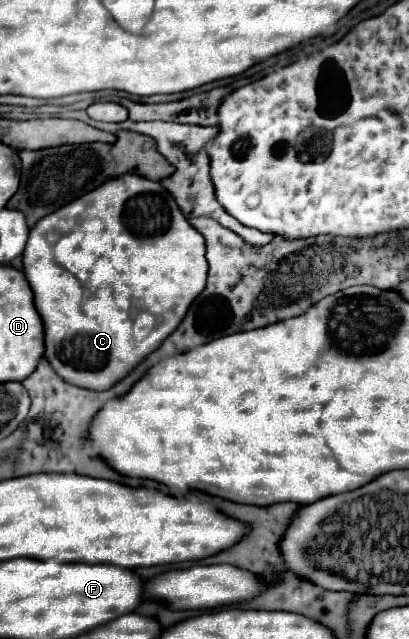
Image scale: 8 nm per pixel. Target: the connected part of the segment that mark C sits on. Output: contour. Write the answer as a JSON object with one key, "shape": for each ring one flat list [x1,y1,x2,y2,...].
{"shape":[[123,175,121,179,113,179,105,183,103,187,87,193,85,197,61,207,59,211,43,217,37,221,37,225,29,231,29,241,23,253,23,273,33,289,33,301,35,309,41,315,43,327,45,327,45,359,53,367,53,371,65,379,71,385,83,387,83,389,95,389,95,391,105,391,111,389,117,381,121,381,125,375,129,375,149,353,153,353,173,329,183,321,189,305,195,301,195,297,205,289,205,279,207,279,207,259,205,259,205,239,201,233,197,233,189,221,183,217,179,211,177,203,173,197,155,181,149,181,139,175]]}

